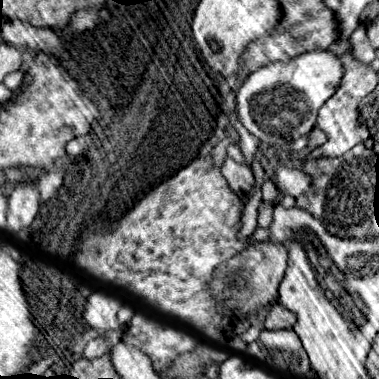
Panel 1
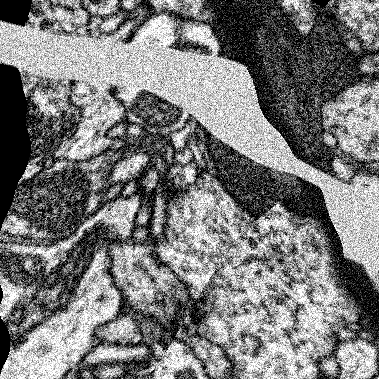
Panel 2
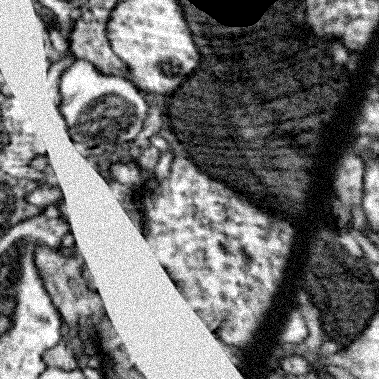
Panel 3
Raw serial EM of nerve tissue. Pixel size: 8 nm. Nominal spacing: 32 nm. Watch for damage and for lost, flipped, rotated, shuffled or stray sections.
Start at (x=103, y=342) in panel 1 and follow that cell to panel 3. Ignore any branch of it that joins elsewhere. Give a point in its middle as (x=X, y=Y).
(x=297, y=363)

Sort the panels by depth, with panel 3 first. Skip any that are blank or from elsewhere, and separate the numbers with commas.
3, 2, 1

